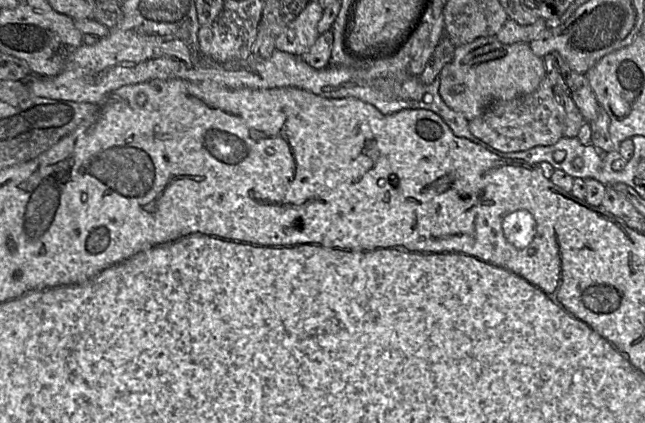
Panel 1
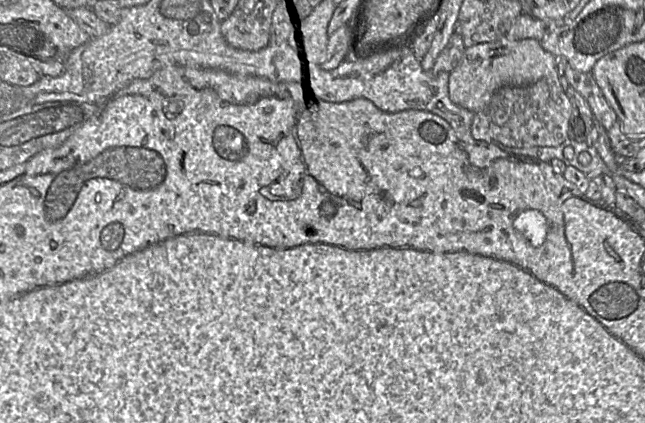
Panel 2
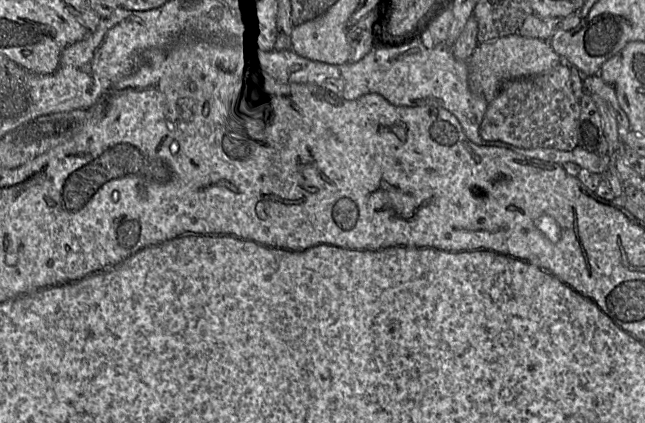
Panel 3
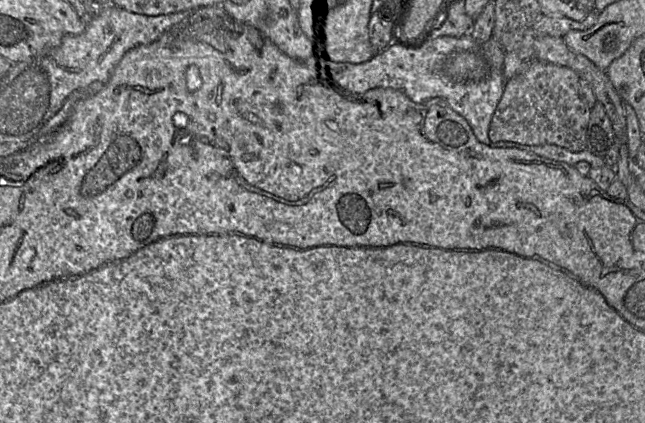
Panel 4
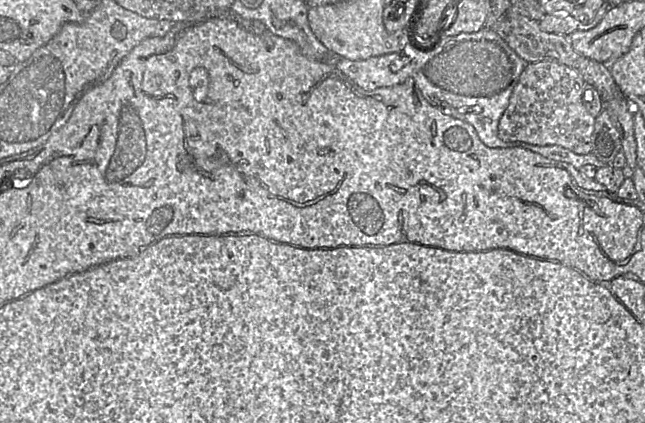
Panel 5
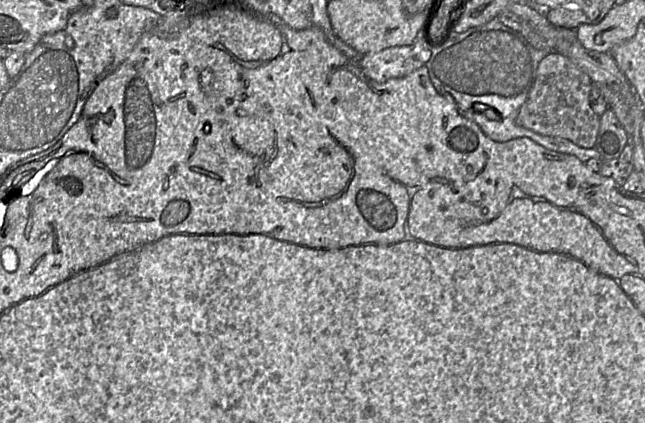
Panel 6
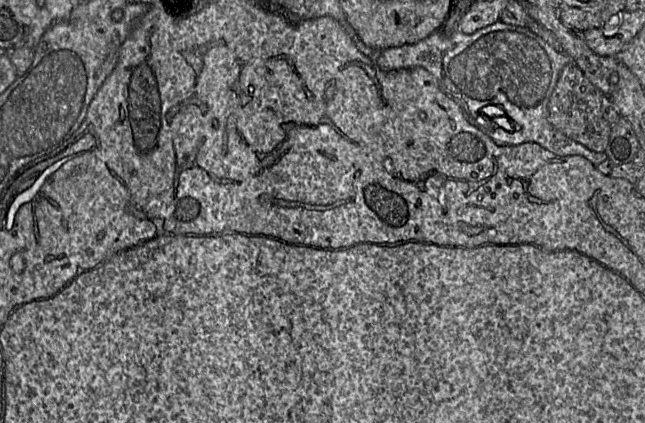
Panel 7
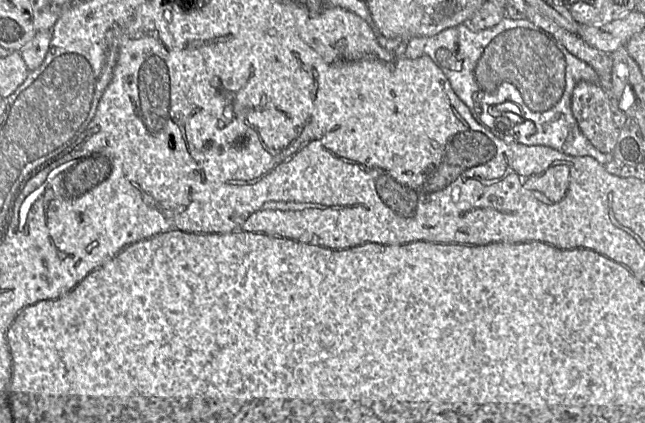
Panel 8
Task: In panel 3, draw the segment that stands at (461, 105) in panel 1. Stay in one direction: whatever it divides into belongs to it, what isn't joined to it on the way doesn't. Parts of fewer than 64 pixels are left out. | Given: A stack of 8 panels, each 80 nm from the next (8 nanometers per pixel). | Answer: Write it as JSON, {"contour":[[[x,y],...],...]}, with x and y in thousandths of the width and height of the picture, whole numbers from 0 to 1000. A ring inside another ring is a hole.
{"contour":[[[803,80],[774,90],[763,99],[743,102],[724,144],[727,210],[733,222],[746,225],[760,241],[784,194],[851,170],[867,154],[868,139],[868,132],[853,109],[851,97],[817,90]]]}

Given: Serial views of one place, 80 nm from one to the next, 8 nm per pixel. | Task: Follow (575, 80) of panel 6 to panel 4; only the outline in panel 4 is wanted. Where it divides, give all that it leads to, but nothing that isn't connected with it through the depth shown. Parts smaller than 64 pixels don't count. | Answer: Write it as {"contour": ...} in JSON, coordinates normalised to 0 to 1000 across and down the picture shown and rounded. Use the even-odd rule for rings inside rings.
{"contour":[[[822,144],[817,161],[788,187],[783,199],[758,298],[757,324],[761,336],[784,333],[820,345],[862,343],[885,359],[905,357],[915,260],[898,232],[898,189],[896,177],[881,158]]]}

